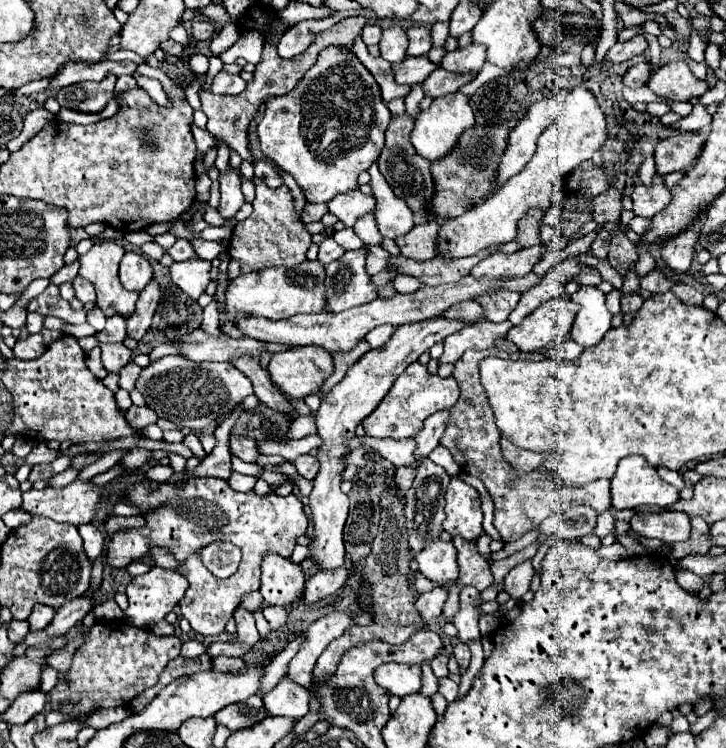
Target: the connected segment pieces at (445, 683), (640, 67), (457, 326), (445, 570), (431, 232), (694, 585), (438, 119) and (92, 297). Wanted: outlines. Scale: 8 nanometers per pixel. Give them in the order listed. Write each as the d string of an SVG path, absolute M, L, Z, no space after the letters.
M438 678L438 692L448 700L456 700L456 694L458 694L458 684L452 682L450 678Z
M640 62L640 64L632 66L626 72L624 86L628 86L628 88L640 88L640 86L644 86L648 82L650 74L652 74L652 64L650 62Z
M430 318L422 322L410 322L404 326L398 326L390 340L376 350L366 352L344 376L342 382L338 382L320 404L320 410L316 412L316 426L318 436L324 440L318 448L318 460L320 470L314 478L314 488L310 492L310 508L314 516L314 540L310 546L310 556L318 562L320 570L340 568L344 566L344 542L342 542L342 528L348 516L348 496L342 494L342 472L346 468L344 458L350 454L348 440L354 436L358 424L370 416L380 400L388 394L394 380L410 366L414 364L422 352L432 348L436 342L442 342L448 334L458 332L466 326L464 320L446 320L446 318Z
M444 540L434 542L432 546L428 546L428 550L422 550L416 556L416 562L422 576L426 576L428 580L440 586L458 580L460 570L456 564L456 548L452 542L444 542Z
M436 220L416 224L408 234L396 238L400 254L414 260L430 260L436 256L436 234L440 226Z
M678 568L678 570L676 570L676 580L678 580L680 586L684 586L686 590L696 592L696 594L698 594L698 590L702 588L702 580L700 580L700 576L692 574L690 570L682 570L682 568Z
M452 92L452 94L444 94L432 100L430 108L422 110L416 118L416 126L412 130L412 144L416 148L416 152L422 158L428 158L430 162L434 162L436 158L442 158L444 154L448 154L448 150L452 150L452 146L456 146L456 138L460 138L460 134L474 126L474 112L468 104L468 96L462 92Z
M76 276L74 278L74 290L76 290L76 298L88 306L92 306L96 302L96 294L92 290L92 284L88 280L84 280L82 276Z

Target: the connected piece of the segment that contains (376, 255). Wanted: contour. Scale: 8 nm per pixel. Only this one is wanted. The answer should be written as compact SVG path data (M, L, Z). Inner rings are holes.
M368 244L366 250L368 250L368 256L366 256L366 272L370 276L374 276L374 274L378 274L378 272L382 272L386 268L390 254L382 246L374 246L374 244Z

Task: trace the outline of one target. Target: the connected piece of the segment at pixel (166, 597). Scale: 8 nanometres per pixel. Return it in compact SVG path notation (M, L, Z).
M152 566L152 570L148 574L136 576L128 584L126 594L130 600L130 606L124 612L124 616L136 628L152 628L158 620L162 620L168 612L172 612L172 608L182 600L186 590L188 590L188 580L184 576L176 574L174 570L164 570L164 568Z

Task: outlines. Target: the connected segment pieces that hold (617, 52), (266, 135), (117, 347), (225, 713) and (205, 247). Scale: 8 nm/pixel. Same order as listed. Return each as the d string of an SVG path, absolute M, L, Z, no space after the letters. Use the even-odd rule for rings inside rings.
M638 34L638 36L634 36L634 38L628 40L628 42L622 42L622 44L616 42L616 44L608 50L604 62L606 62L606 64L620 64L620 62L626 62L626 60L630 60L630 58L646 52L646 48L648 48L648 42L644 40L644 36Z
M328 46L290 94L266 102L258 136L262 152L298 182L306 202L320 204L358 188L358 174L368 170L384 148L388 122L390 110L382 102L374 76L354 52Z
M100 344L100 348L102 348L102 366L112 374L118 374L132 358L132 352L124 344Z
M250 696L248 700L226 706L224 710L218 710L214 714L218 724L224 724L234 732L242 730L242 728L248 728L248 726L254 726L264 716L266 716L266 710L264 710L264 702L262 702L260 696Z
M196 239L191 241L191 244L198 257L212 261L217 258L221 252L221 246L219 241L206 241L202 239Z

